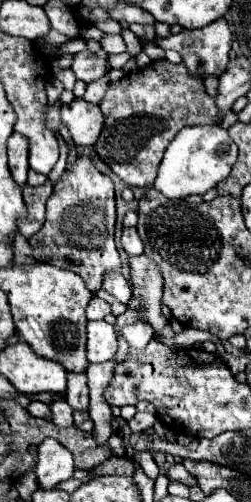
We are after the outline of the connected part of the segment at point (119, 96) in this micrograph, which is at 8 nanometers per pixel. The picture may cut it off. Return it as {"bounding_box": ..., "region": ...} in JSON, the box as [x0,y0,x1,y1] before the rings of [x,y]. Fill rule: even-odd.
{"bounding_box":[94,59,216,187],"region":[[[160,59],[118,81],[110,81],[104,99],[98,103],[104,113],[104,129],[94,151],[102,161],[108,161],[124,185],[152,187],[162,155],[176,133],[186,125],[212,125],[216,103],[212,103],[202,79],[188,73],[184,63],[176,65]]]}

